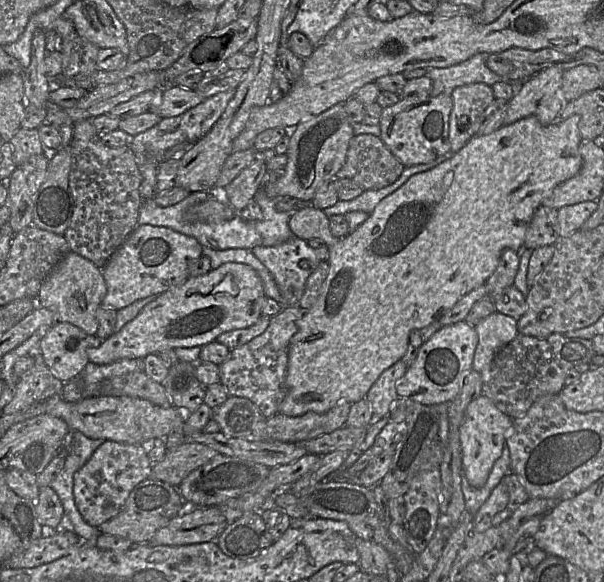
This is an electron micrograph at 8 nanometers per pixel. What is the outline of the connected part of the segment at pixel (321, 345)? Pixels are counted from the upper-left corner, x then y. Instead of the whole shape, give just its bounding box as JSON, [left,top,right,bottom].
[278,115,583,416]

